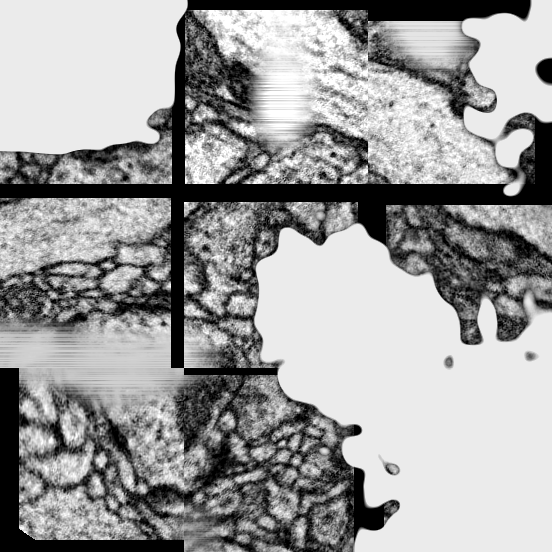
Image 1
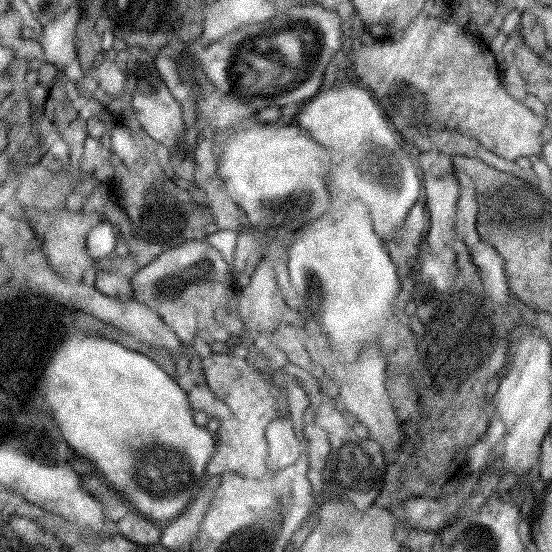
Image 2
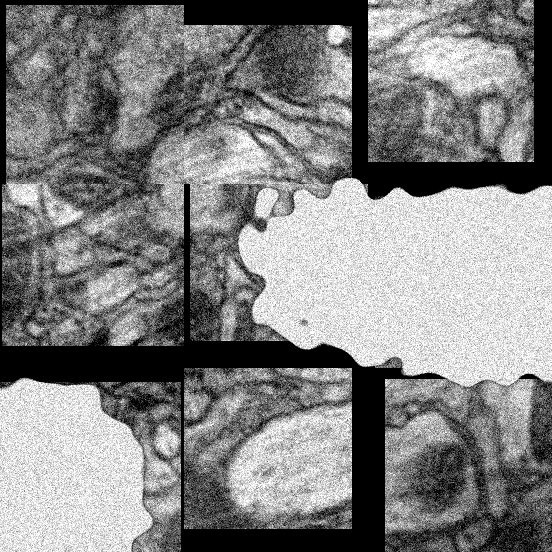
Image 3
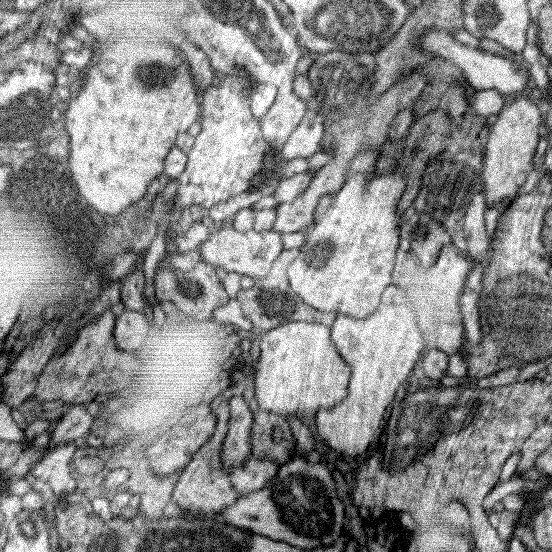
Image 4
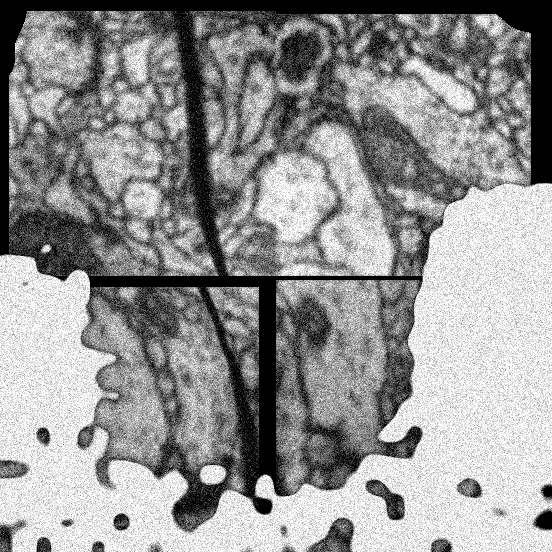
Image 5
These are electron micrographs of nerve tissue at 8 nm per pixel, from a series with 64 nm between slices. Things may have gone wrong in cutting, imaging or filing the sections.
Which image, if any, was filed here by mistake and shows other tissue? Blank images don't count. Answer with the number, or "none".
1

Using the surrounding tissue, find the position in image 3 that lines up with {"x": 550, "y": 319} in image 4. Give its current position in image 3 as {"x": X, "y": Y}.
{"x": 295, "y": 37}

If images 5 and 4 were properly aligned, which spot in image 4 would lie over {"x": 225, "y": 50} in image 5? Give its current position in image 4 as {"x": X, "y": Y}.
{"x": 181, "y": 491}

